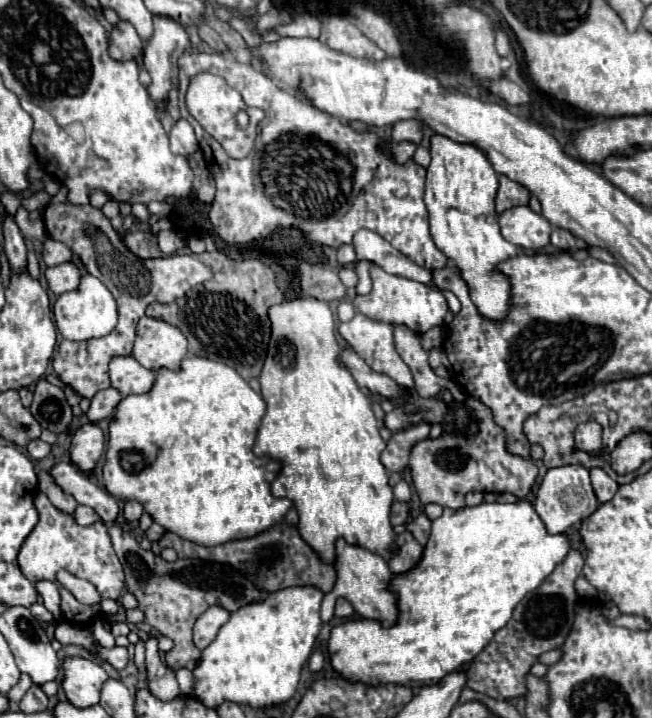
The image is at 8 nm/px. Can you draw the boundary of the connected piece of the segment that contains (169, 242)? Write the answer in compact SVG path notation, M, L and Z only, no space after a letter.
M160 231L160 233L158 233L158 239L160 239L160 247L162 247L166 253L174 253L176 249L180 249L180 247L186 245L184 237L180 237L180 235L174 233L174 231Z

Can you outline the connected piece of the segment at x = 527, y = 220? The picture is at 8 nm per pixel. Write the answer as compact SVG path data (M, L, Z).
M528 205L512 207L500 215L502 237L524 249L540 249L550 243L552 225Z

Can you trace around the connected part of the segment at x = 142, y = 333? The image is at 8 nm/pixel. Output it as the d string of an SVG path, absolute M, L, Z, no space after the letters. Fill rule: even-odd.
M140 317L136 327L136 341L132 357L146 369L180 369L180 361L188 353L188 341L174 325L154 319Z

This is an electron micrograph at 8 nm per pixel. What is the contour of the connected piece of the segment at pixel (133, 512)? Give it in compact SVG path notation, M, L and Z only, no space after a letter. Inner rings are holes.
M126 501L124 505L124 517L128 521L138 521L142 515L142 505L138 501Z

